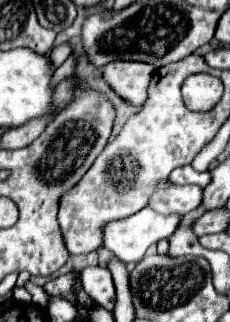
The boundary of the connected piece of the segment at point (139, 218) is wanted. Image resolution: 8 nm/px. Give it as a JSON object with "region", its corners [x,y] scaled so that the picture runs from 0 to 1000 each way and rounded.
{"region":[[[626,643],[548,680],[461,693],[443,705],[443,767],[539,817],[600,817],[635,773],[661,755],[739,736],[774,693],[774,668],[696,668],[670,649]]]}

